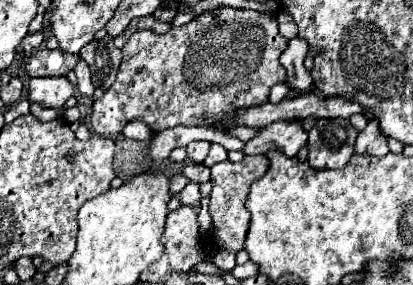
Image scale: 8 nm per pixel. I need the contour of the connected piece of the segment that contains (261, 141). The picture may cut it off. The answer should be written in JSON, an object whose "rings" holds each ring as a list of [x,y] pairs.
{"rings":[[[278,120],[262,128],[248,141],[248,146],[243,149],[245,155],[266,154],[268,150],[280,150],[286,156],[296,156],[298,150],[306,144],[308,132],[302,128],[298,120]]]}

